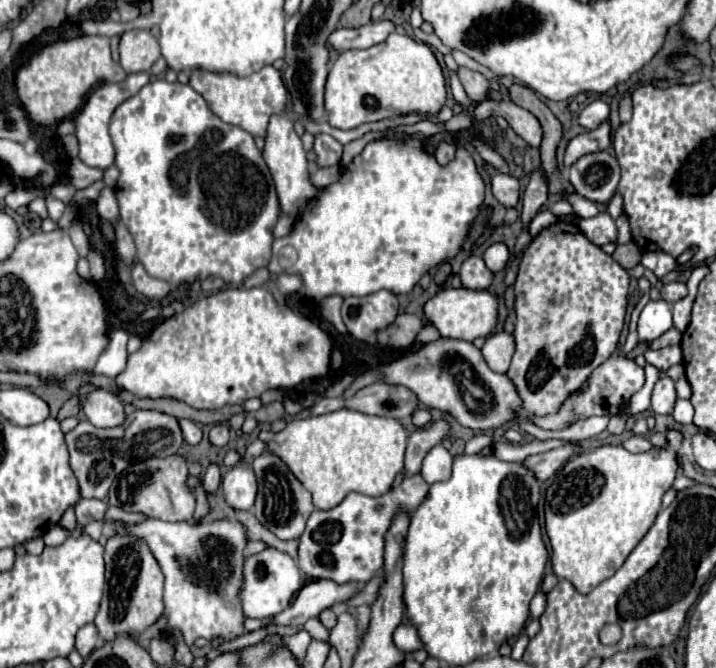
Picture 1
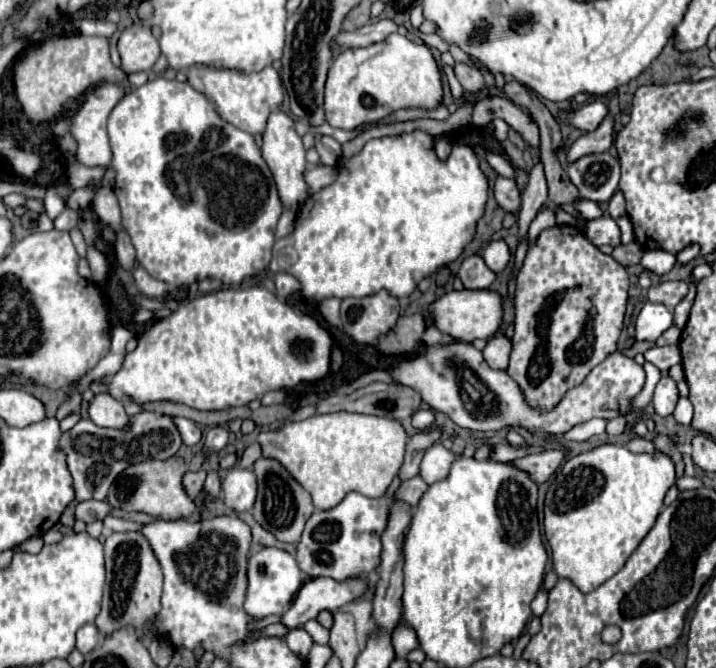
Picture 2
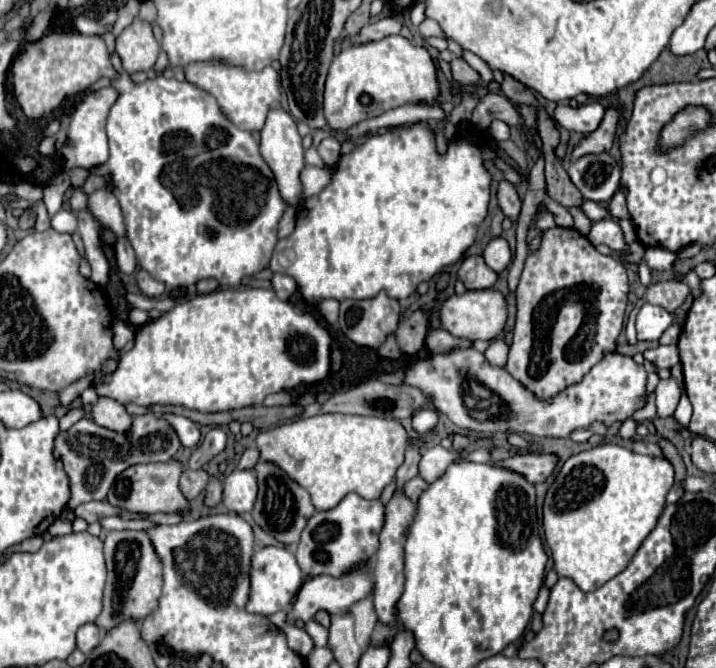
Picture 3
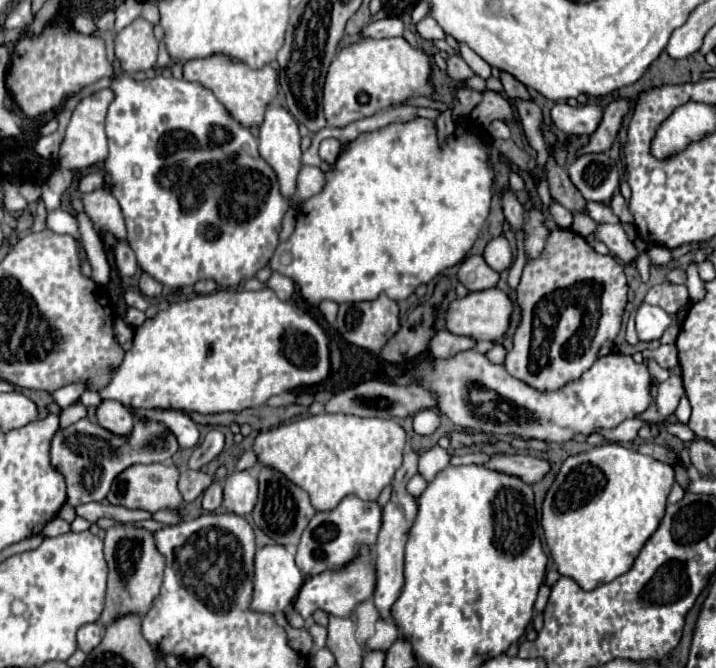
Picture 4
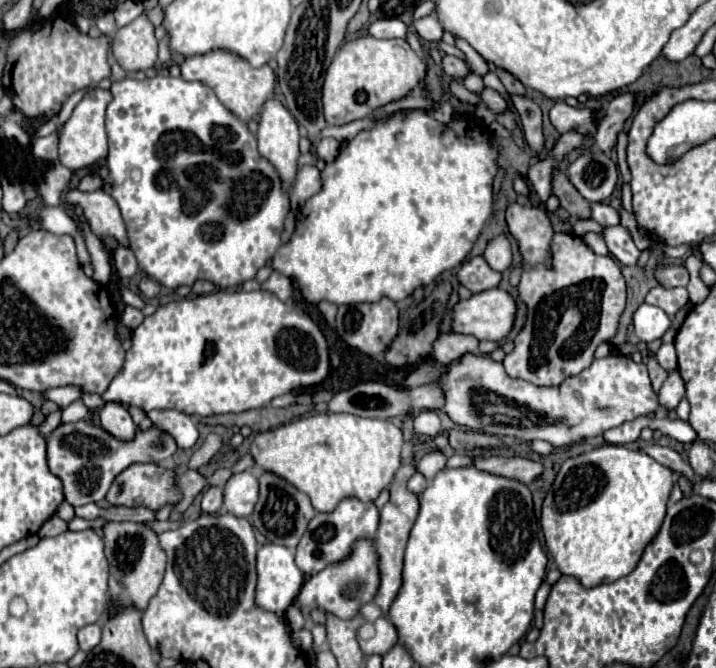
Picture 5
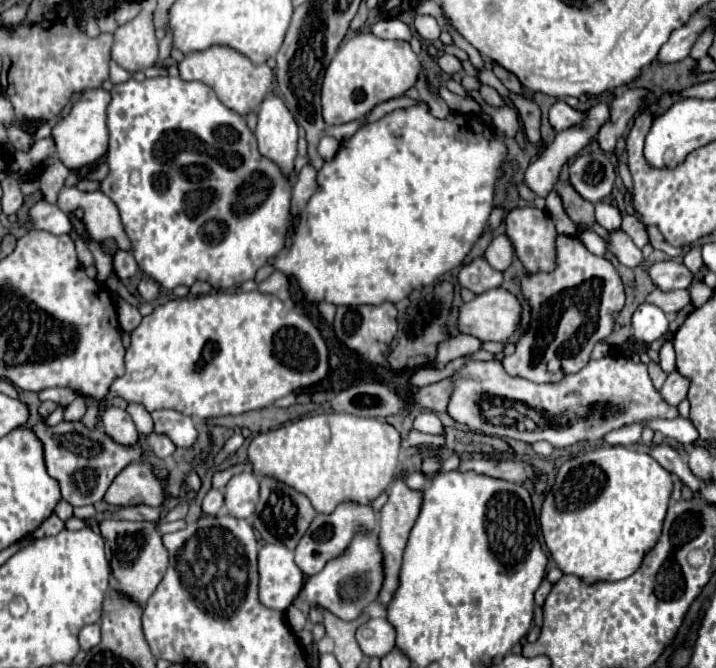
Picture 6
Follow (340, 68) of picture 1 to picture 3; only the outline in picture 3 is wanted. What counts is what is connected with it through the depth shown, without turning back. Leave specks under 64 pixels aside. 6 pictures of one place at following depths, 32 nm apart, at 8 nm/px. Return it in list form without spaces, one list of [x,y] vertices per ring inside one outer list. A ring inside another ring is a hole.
[[[396,34],[378,42],[368,42],[364,46],[348,46],[334,60],[328,70],[326,90],[324,90],[324,116],[334,130],[348,130],[362,120],[376,118],[392,108],[404,104],[436,104],[440,96],[436,64],[424,46],[412,44],[408,38]]]

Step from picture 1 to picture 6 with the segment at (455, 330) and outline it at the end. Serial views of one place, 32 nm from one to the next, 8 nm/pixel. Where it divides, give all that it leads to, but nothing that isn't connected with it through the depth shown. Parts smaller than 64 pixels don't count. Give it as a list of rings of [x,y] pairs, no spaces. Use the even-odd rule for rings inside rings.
[[[494,288],[460,306],[458,330],[480,340],[506,342],[514,334],[518,318],[518,298],[504,288]]]

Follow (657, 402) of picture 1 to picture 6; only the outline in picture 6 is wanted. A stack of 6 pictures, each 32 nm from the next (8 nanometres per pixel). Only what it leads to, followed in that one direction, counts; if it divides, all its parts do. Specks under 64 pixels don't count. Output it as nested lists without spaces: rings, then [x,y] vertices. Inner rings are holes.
[[[672,372],[672,374],[668,374],[668,378],[660,390],[660,396],[666,404],[678,406],[686,398],[686,392],[688,392],[688,380],[684,376],[680,376],[678,372]]]

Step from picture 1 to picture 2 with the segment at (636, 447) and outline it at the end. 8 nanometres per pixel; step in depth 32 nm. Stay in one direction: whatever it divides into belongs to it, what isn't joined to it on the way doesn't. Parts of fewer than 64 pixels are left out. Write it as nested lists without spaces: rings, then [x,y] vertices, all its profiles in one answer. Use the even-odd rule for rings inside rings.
[[[632,436],[626,442],[626,448],[630,452],[654,452],[654,444],[648,438],[640,438],[640,436]]]

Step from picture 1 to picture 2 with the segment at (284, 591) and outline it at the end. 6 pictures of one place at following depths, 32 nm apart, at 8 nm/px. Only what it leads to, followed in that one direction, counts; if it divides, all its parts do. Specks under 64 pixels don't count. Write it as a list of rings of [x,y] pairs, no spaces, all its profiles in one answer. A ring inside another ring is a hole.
[[[262,548],[260,552],[250,554],[246,576],[248,576],[248,588],[246,588],[244,610],[252,618],[266,618],[270,614],[282,614],[290,606],[292,598],[302,586],[302,572],[294,556],[278,548]]]

